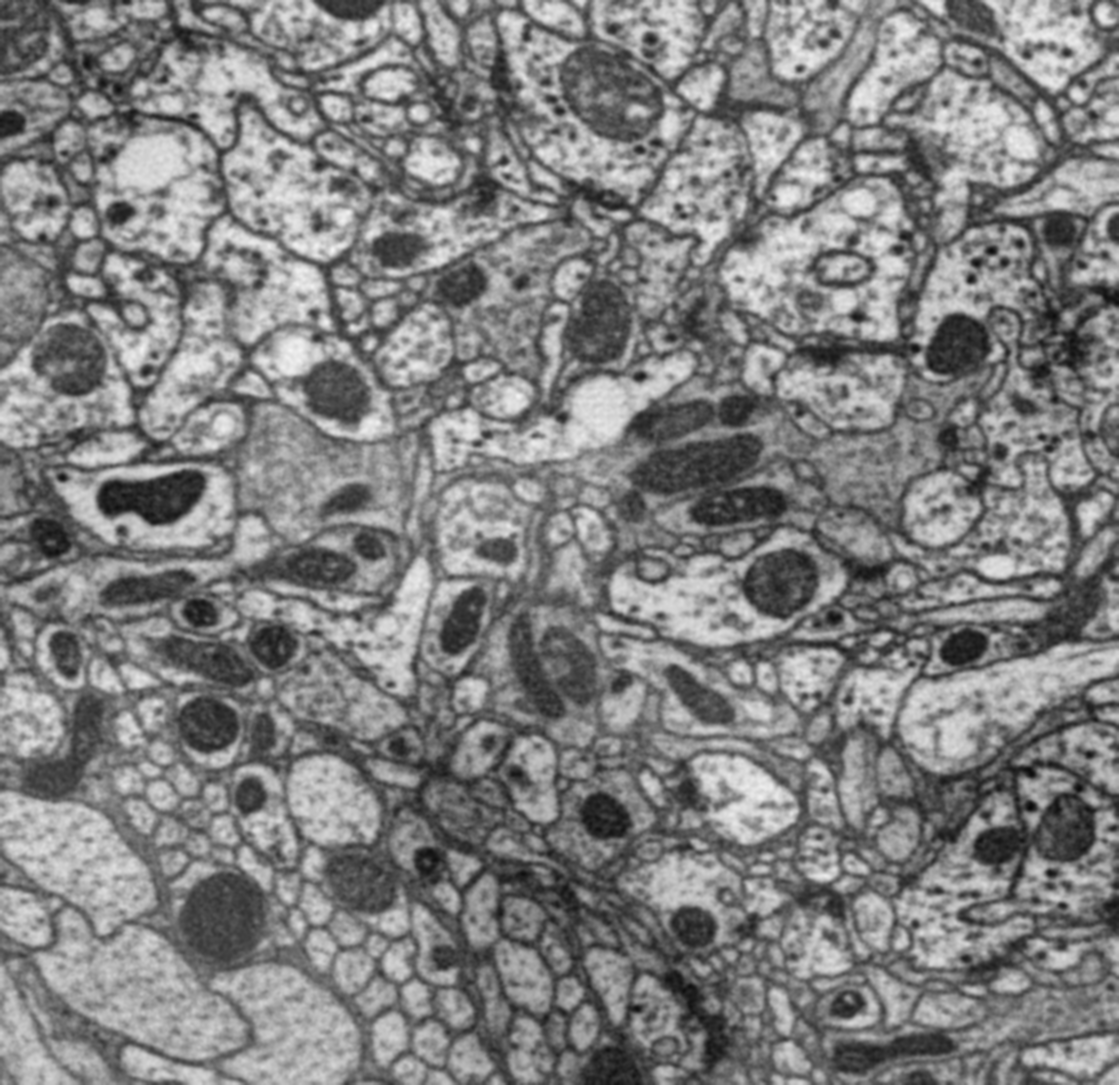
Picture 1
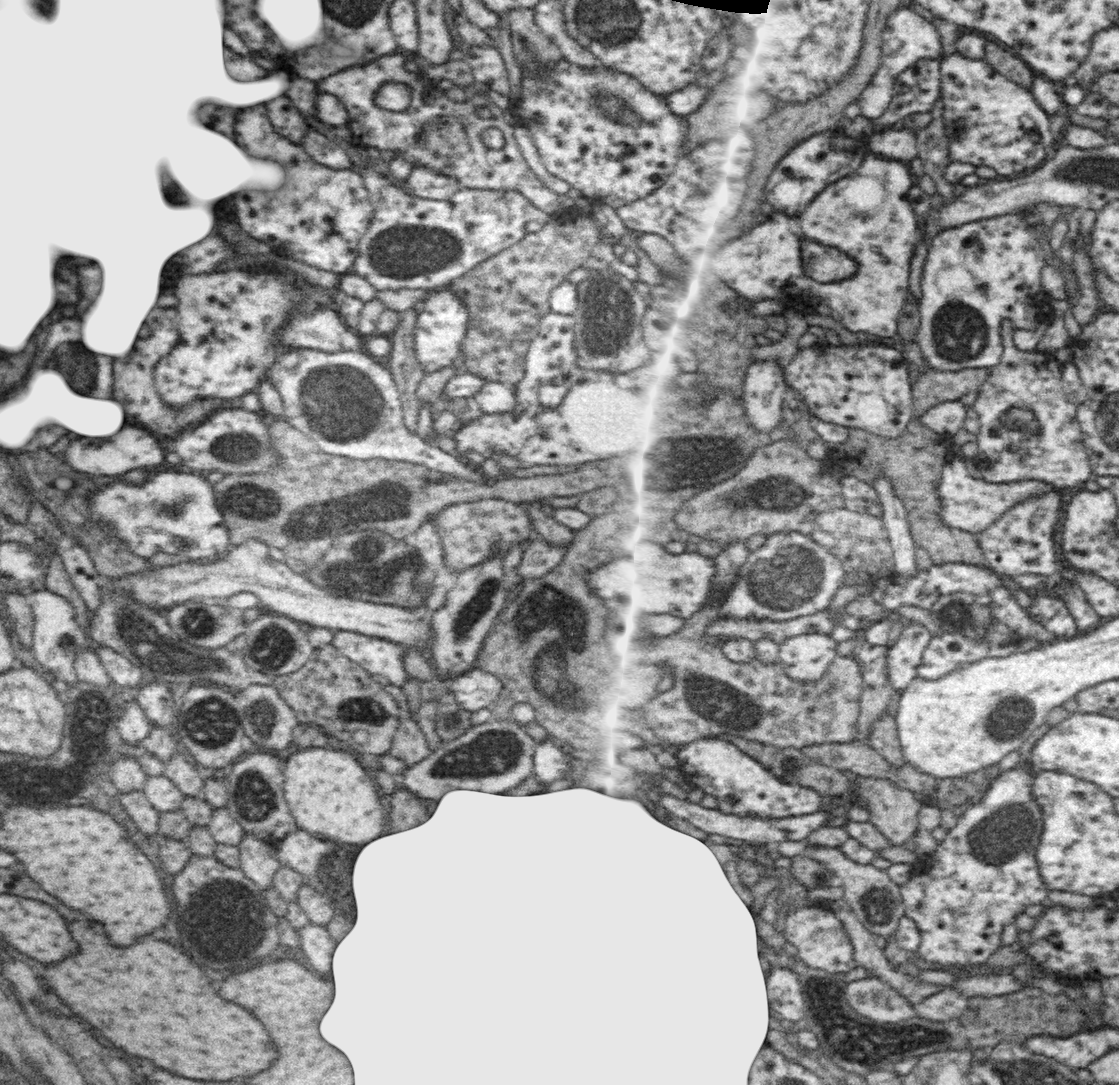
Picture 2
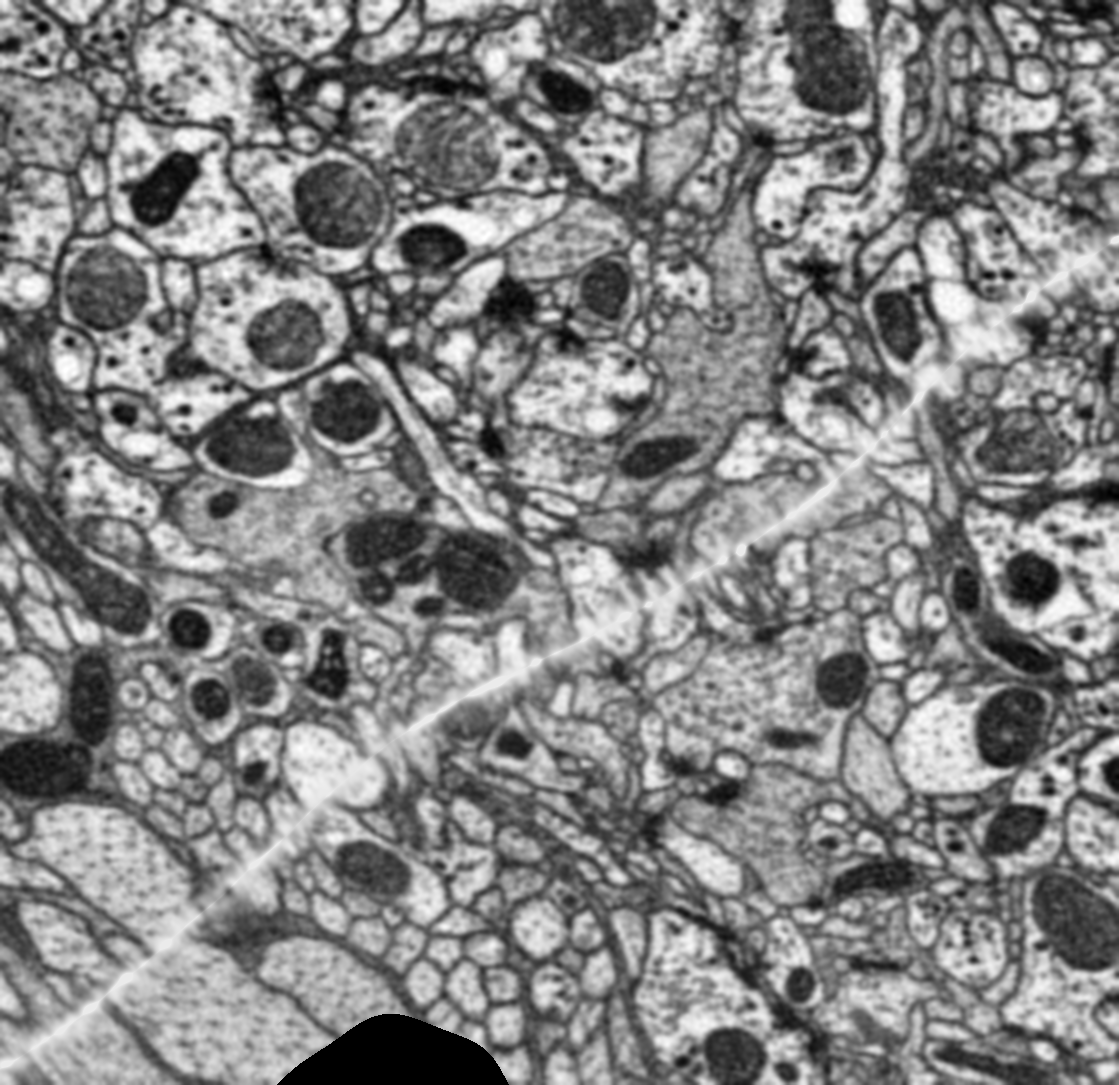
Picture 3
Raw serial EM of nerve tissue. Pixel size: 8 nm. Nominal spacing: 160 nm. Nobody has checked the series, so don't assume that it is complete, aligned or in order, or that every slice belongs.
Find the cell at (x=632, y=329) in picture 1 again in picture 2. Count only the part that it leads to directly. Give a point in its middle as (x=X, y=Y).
(x=608, y=322)

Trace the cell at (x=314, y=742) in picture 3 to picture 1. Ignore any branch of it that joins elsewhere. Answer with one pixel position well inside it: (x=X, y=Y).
(x=331, y=801)

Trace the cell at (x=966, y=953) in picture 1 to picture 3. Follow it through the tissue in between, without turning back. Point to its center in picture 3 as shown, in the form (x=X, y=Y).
(x=1025, y=834)

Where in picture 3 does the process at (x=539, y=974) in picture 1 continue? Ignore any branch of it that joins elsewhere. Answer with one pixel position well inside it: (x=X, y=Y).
(x=538, y=926)

